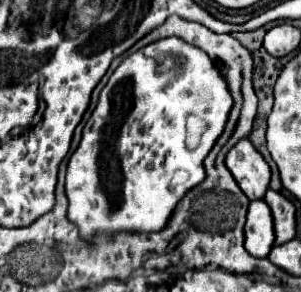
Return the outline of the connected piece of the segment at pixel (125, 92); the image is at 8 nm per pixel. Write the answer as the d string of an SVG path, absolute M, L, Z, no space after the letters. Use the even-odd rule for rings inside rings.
M167 37L163 41L155 41L139 51L135 51L133 55L129 55L111 75L111 79L107 81L107 85L103 87L101 95L99 95L99 103L93 111L93 115L89 117L89 121L83 127L83 139L77 147L77 151L71 155L69 165L67 165L67 177L65 177L65 189L67 189L67 197L69 197L69 219L73 223L77 223L79 233L85 241L91 241L97 233L107 233L113 235L115 231L159 231L167 225L167 219L171 217L171 211L175 209L175 203L179 203L179 199L183 199L183 195L199 185L203 181L203 155L207 155L211 151L211 147L215 145L217 137L223 133L225 129L225 121L231 109L231 95L223 83L223 77L219 75L219 71L215 69L215 65L211 63L209 55L205 51L199 51L199 47L191 47L189 43L183 43L181 39L175 37Z

